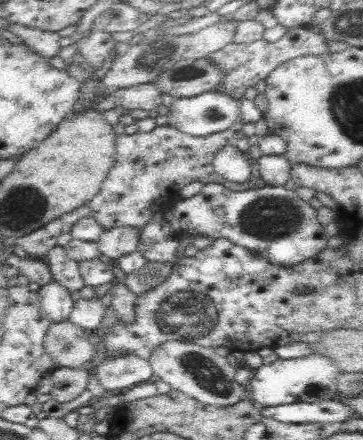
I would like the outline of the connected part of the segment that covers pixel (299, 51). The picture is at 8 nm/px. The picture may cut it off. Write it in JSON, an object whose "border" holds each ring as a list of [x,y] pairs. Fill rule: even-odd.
{"border":[[[306,26],[289,28],[283,37],[273,43],[267,43],[264,39],[250,44],[230,43],[210,56],[211,61],[225,72],[224,82],[218,85],[217,90],[239,101],[245,97],[244,92],[248,86],[255,86],[260,80],[265,80],[278,66],[302,55],[321,57],[327,54],[327,48],[328,42],[324,39],[324,35]]]}

